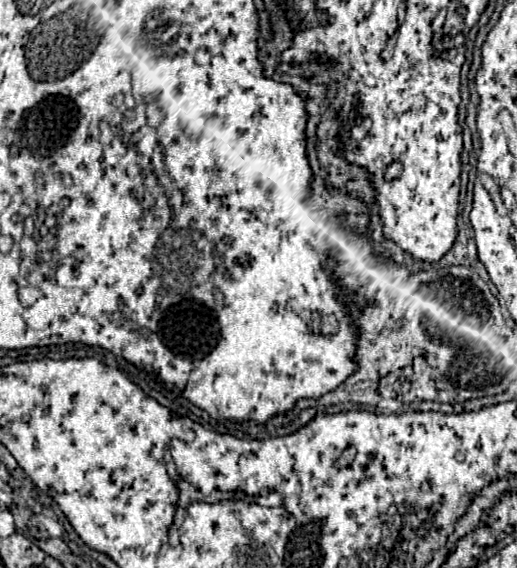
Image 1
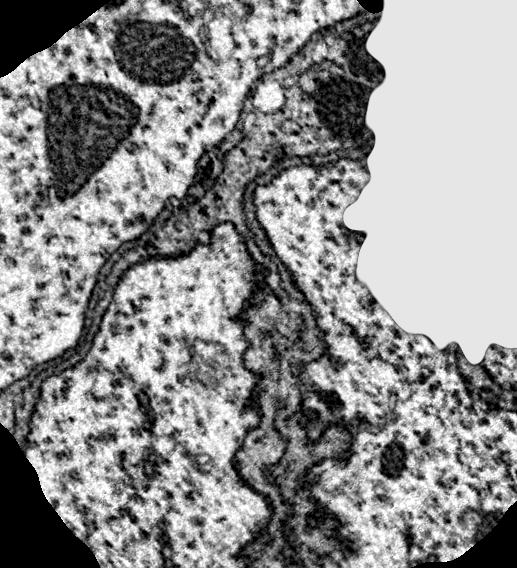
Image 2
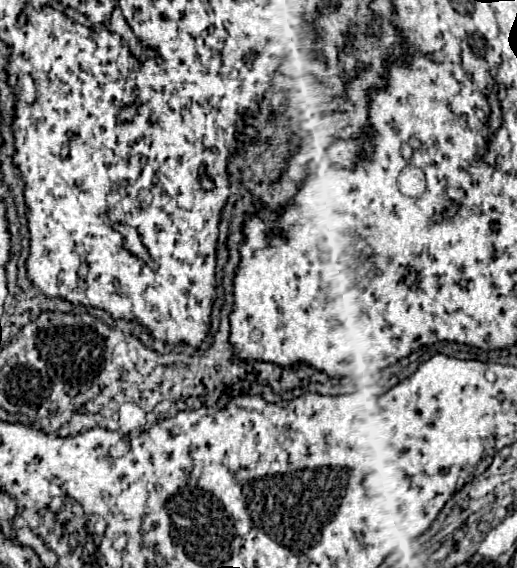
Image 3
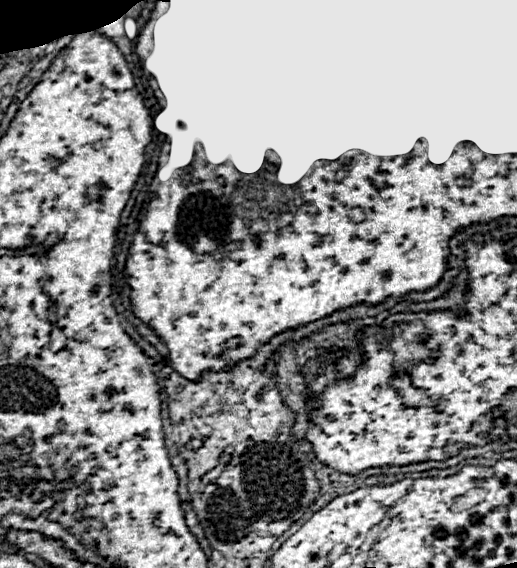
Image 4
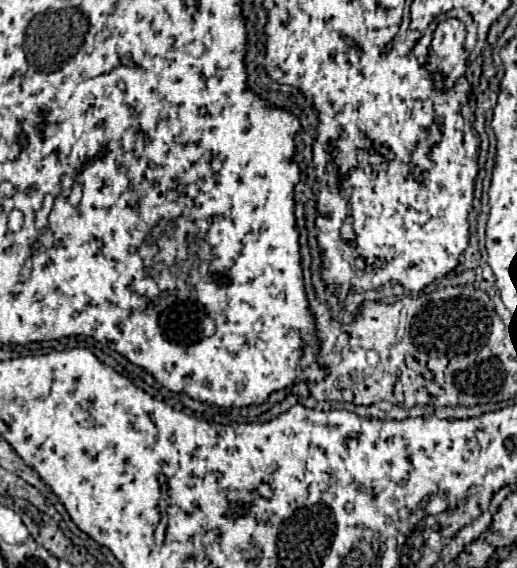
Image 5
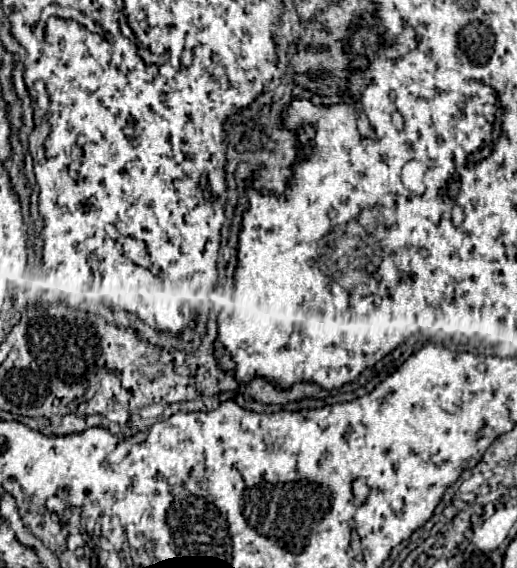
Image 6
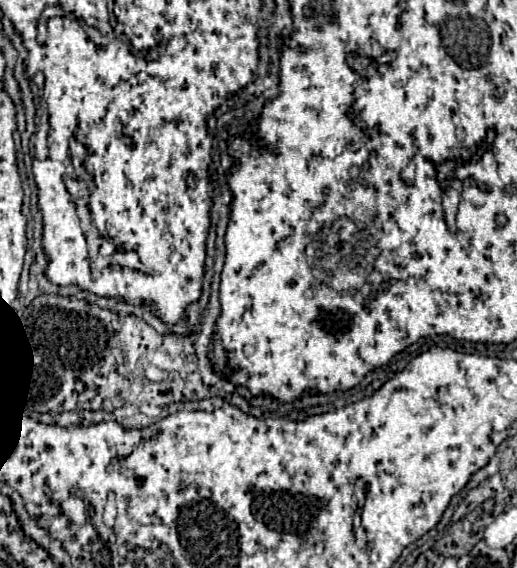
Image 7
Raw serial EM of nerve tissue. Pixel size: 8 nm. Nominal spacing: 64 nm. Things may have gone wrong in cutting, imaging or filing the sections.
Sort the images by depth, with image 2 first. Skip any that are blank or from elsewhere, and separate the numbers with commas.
2, 3, 6, 7, 5, 4, 1

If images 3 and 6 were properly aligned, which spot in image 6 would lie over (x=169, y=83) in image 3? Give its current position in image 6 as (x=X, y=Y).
(x=177, y=91)

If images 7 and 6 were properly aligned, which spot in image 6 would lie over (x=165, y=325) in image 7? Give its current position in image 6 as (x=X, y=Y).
(x=159, y=323)

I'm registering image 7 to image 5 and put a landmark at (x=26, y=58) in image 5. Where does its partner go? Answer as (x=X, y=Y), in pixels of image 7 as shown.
(x=490, y=58)

